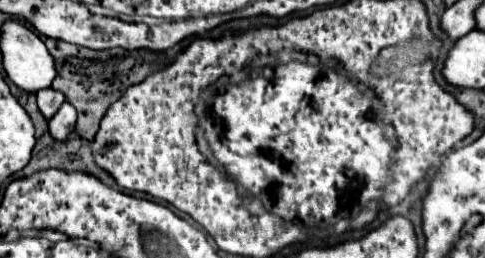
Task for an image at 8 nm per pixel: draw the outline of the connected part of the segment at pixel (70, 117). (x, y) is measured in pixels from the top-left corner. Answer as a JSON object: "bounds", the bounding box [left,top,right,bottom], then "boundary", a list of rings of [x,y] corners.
{"bounds":[49,101,77,141],"boundary":[[[65,101],[65,103],[61,105],[61,109],[49,119],[49,133],[51,133],[55,139],[63,141],[63,139],[73,131],[75,119],[77,119],[77,109],[75,109],[69,101]]]}

